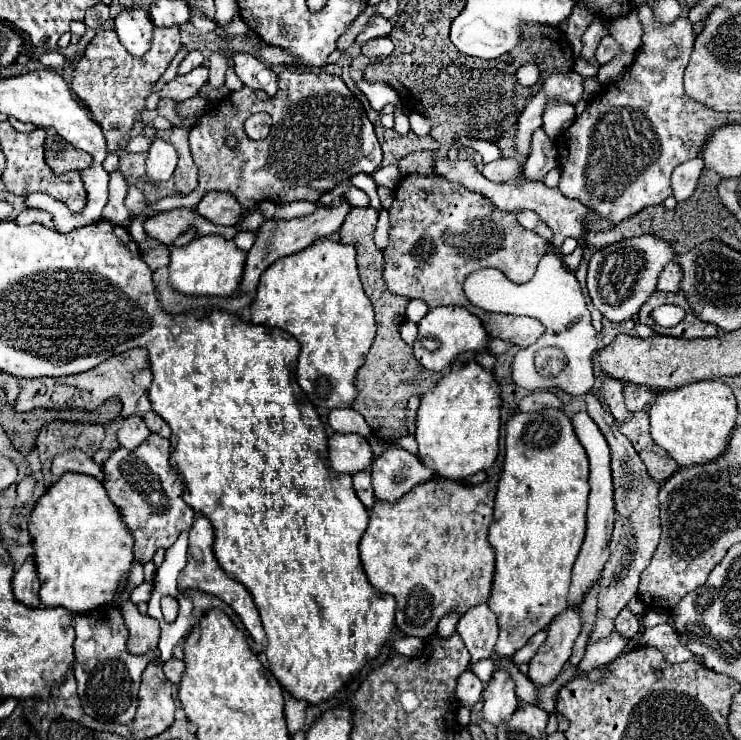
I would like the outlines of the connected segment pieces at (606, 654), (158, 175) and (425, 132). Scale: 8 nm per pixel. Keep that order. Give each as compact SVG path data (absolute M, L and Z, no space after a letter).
M613 632L611 636L607 636L601 642L589 644L587 652L585 652L583 660L581 660L581 664L577 666L577 672L581 674L581 672L595 670L595 668L599 668L603 664L609 664L611 660L619 658L625 652L627 644L629 644L629 640L623 638L619 632Z
M155 138L147 152L147 178L153 182L167 182L177 168L179 154L171 142Z
M411 112L409 122L411 122L411 132L415 132L417 136L429 136L431 134L431 120L427 116L421 116L419 112Z

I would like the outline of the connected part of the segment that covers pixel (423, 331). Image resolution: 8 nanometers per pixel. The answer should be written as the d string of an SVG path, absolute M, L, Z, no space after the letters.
M439 306L427 312L427 316L419 322L419 334L413 342L413 356L419 360L419 364L427 370L443 372L457 354L473 350L483 352L487 350L487 332L483 332L483 324L479 324L479 318L473 316L465 308L455 306Z

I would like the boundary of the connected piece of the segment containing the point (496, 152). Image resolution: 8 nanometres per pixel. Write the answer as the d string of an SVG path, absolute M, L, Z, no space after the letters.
M459 134L455 136L455 140L459 140L463 146L469 146L473 148L475 152L479 152L483 156L483 162L493 162L493 160L499 160L503 156L503 152L493 144L493 142L487 142L487 140L473 140L465 134Z

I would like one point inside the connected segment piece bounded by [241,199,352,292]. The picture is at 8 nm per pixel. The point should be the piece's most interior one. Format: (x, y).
(275, 239)

